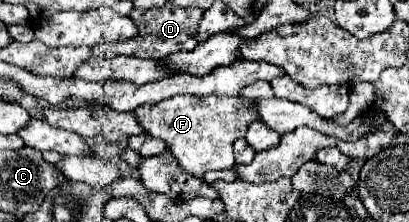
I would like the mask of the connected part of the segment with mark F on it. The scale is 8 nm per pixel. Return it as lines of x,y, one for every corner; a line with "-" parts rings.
175,95
163,99
155,105
143,105
135,110
138,121
145,133
159,137
167,143
173,157
179,165
193,177
203,177
211,169
229,169
235,165
233,143
239,137
245,137
249,123
261,119
253,107
253,99
247,97
193,97
193,95

